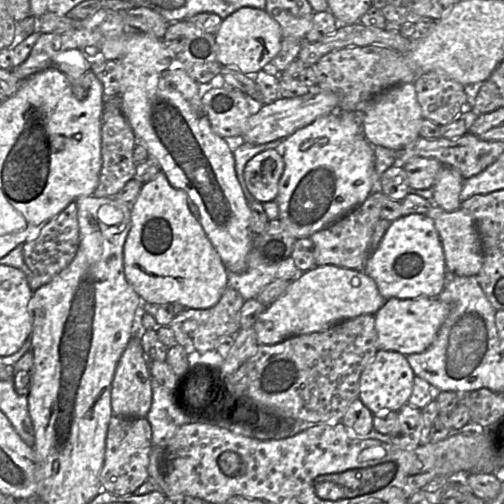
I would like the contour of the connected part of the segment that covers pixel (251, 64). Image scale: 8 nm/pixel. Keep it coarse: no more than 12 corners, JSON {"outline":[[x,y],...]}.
{"outline":[[243,7],[215,35],[222,66],[256,75],[281,50],[280,25]]}

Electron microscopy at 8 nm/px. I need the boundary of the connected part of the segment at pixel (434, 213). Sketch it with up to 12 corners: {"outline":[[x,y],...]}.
{"outline":[[432,204],[448,273],[476,276],[480,238],[464,209]]}

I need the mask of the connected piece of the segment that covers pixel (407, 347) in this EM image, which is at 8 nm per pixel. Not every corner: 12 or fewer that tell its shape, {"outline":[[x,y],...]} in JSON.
{"outline":[[389,298],[378,349],[422,353],[450,312],[439,298]]}

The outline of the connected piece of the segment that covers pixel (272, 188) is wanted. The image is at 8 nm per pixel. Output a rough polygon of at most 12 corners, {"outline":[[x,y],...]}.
{"outline":[[266,150],[244,169],[247,188],[260,202],[276,200],[285,163]]}

